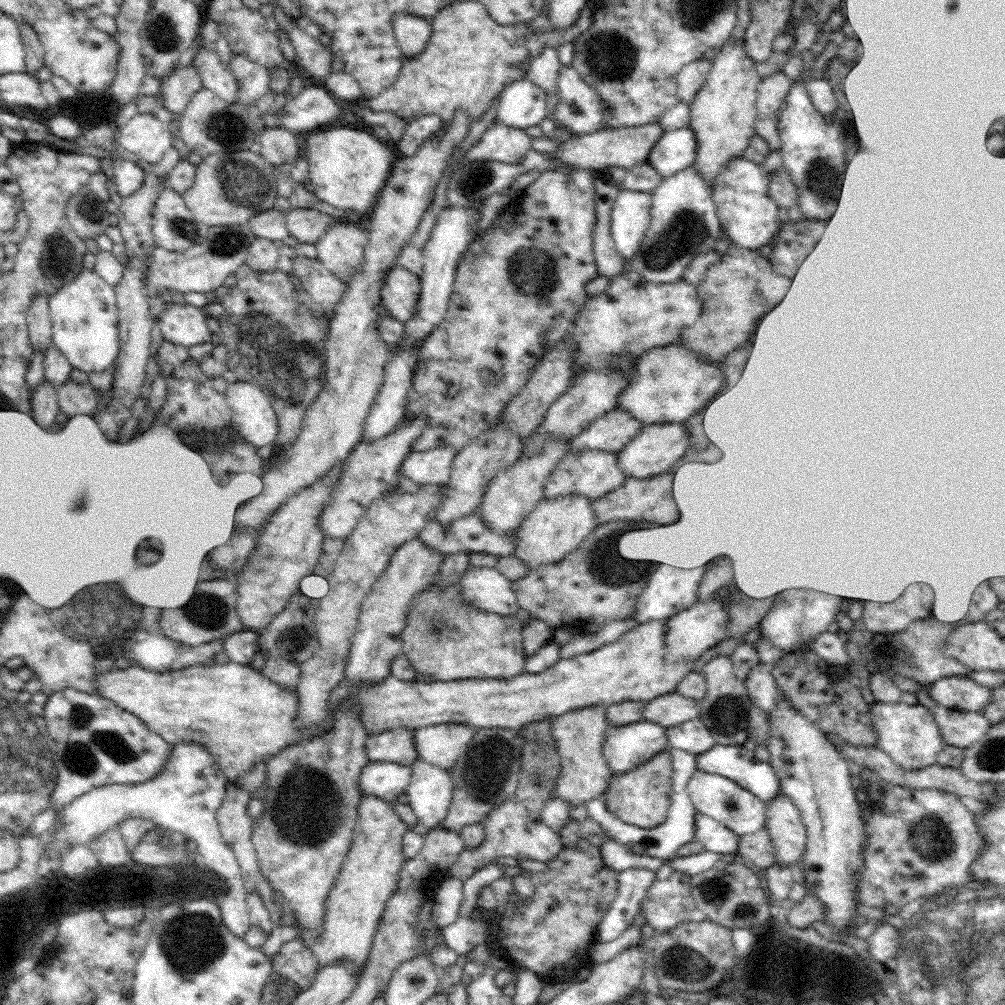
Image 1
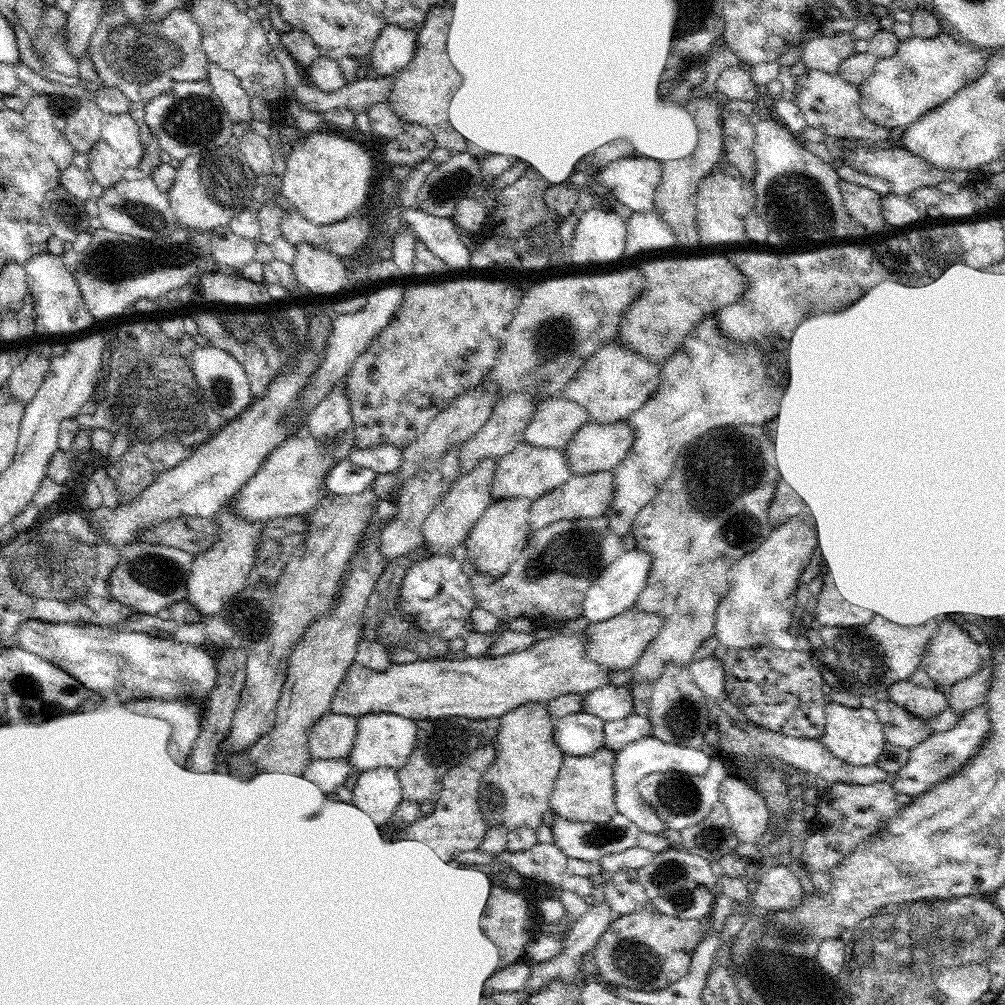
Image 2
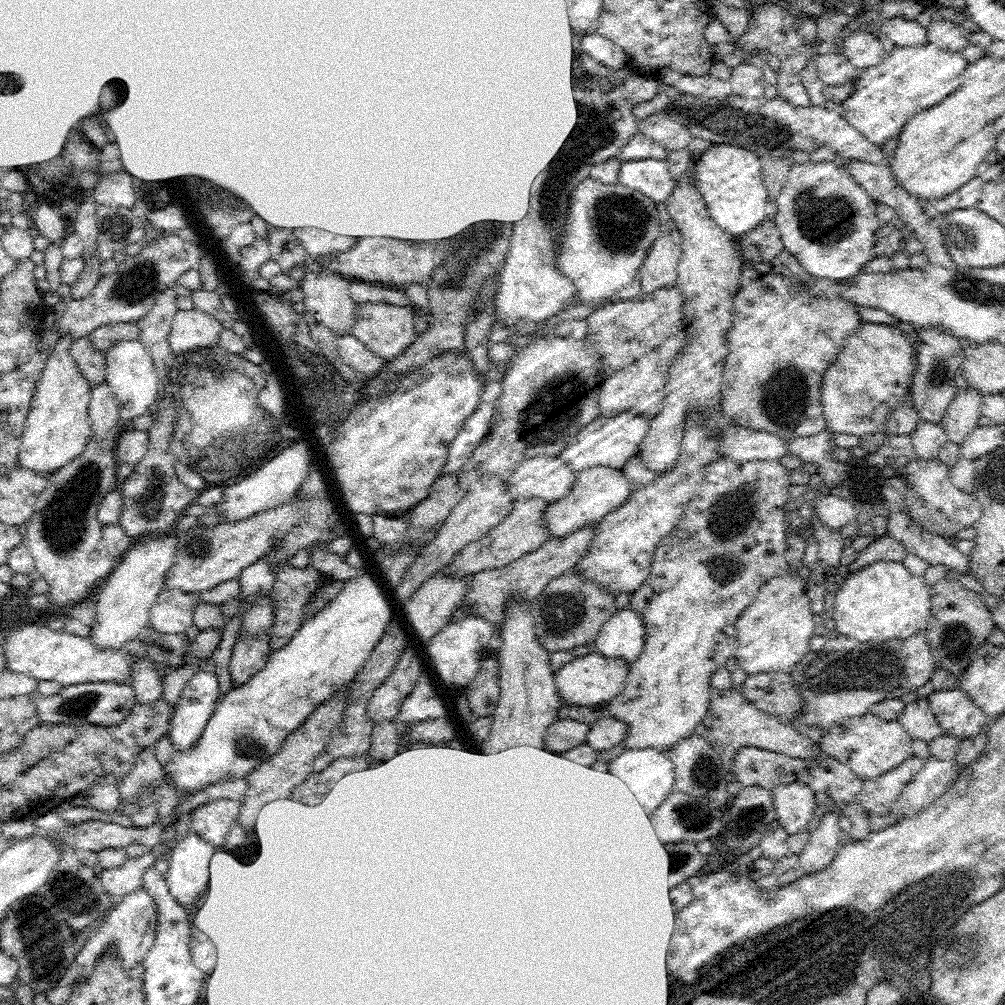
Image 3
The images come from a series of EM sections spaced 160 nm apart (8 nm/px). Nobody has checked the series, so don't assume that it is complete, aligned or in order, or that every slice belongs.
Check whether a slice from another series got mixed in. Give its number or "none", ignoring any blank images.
none

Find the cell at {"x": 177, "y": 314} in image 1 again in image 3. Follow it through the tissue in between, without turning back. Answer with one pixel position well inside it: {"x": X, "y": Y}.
{"x": 191, "y": 330}

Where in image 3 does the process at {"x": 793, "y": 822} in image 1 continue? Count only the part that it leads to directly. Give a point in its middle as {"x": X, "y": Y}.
{"x": 795, "y": 804}

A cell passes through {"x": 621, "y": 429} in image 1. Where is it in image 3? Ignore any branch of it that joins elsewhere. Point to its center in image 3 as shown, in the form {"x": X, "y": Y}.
{"x": 540, "y": 478}

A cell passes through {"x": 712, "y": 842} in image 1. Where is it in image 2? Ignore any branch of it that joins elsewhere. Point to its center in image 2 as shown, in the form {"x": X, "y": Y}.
{"x": 636, "y": 761}

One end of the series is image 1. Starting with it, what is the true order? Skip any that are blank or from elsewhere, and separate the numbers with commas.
1, 2, 3

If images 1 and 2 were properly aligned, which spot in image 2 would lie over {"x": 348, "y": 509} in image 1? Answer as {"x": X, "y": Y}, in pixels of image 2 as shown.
{"x": 310, "y": 483}

